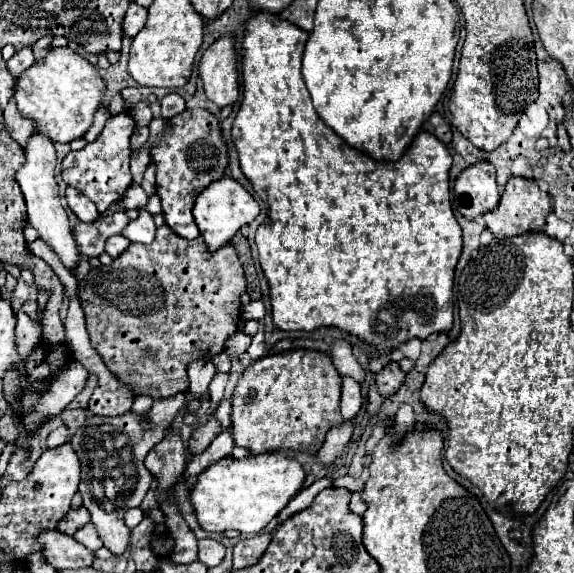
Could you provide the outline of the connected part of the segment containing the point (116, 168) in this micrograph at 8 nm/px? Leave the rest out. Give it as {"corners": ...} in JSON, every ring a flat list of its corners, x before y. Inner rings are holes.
{"corners":[[118,114,118,116,112,116,100,138,92,144,86,144,82,150,78,152,70,152,64,162,62,162,62,178,68,186,80,190,84,196,88,196,98,212,104,212,110,204,118,202,126,188,132,184,132,176,130,176,130,136,134,132,136,124,132,120,130,114]]}

